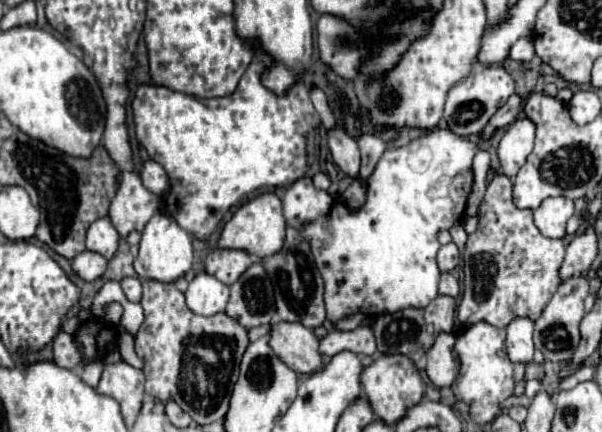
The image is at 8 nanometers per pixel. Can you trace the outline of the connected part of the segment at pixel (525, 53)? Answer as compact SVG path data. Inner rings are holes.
M519 38L513 46L511 46L511 60L517 62L529 62L535 56L535 48L533 48L533 40L531 38Z

